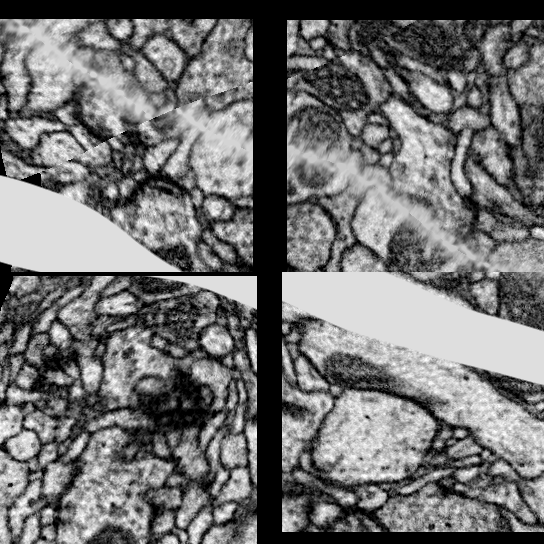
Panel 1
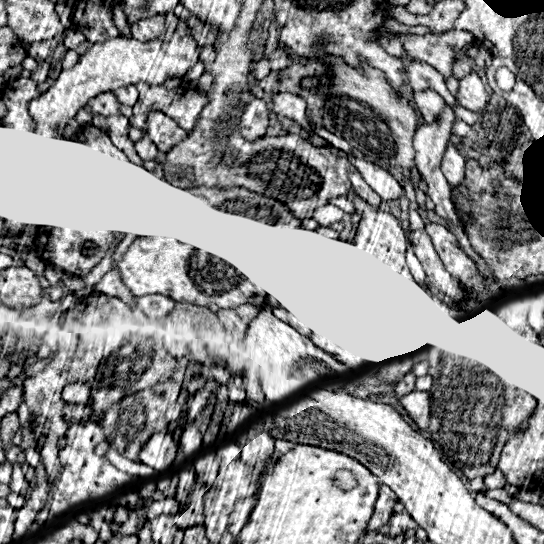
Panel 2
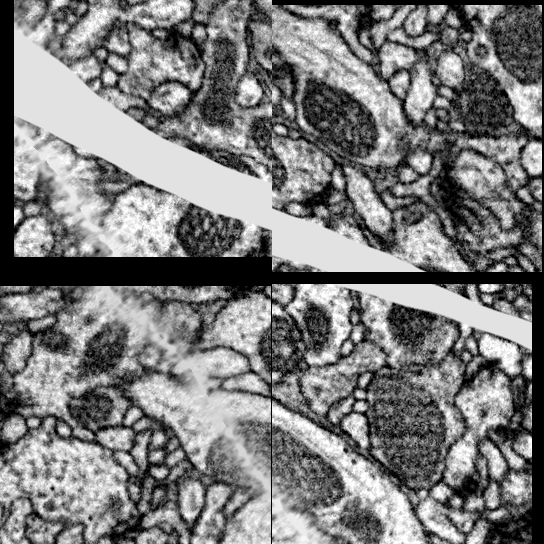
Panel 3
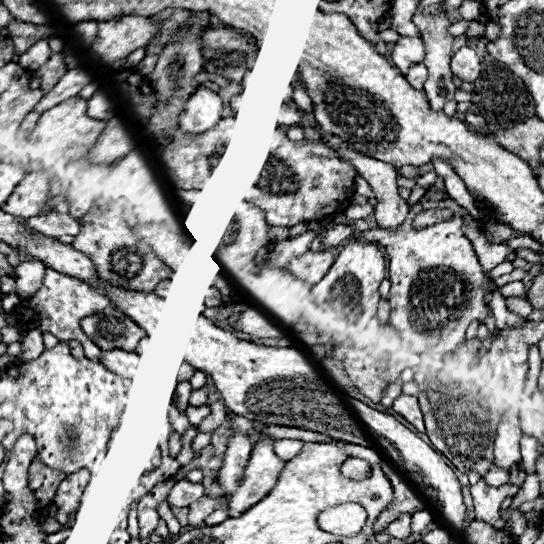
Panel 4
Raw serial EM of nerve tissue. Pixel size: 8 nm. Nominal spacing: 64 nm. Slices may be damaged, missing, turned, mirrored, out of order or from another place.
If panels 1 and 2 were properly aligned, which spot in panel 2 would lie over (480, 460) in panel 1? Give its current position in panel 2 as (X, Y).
(416, 537)

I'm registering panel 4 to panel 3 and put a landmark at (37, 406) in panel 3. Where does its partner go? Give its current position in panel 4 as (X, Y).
(54, 325)

